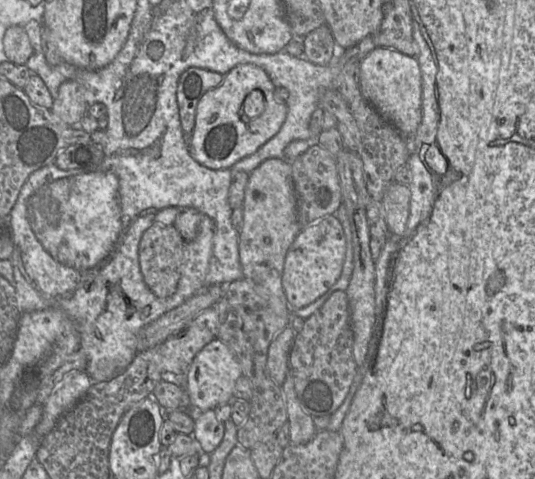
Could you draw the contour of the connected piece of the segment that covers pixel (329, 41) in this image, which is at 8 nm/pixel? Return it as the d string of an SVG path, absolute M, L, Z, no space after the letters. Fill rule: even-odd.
M322 25L302 38L304 57L310 62L327 66L335 53L335 40L327 25Z

